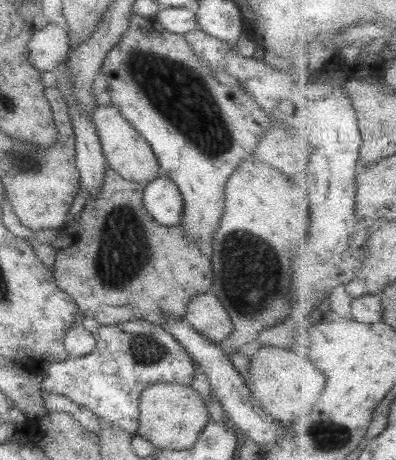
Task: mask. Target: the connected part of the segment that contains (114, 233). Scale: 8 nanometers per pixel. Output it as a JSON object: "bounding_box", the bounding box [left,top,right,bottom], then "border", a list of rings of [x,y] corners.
{"bounding_box":[51,167,211,326],"border":[[[107,167],[99,193],[85,201],[77,223],[65,222],[65,229],[59,231],[51,243],[57,252],[51,269],[56,287],[73,299],[85,317],[94,319],[99,325],[143,319],[162,326],[165,316],[184,318],[188,301],[211,290],[210,259],[199,252],[196,240],[190,239],[179,224],[163,226],[153,220],[142,205],[143,189],[144,184],[124,180]]]}

